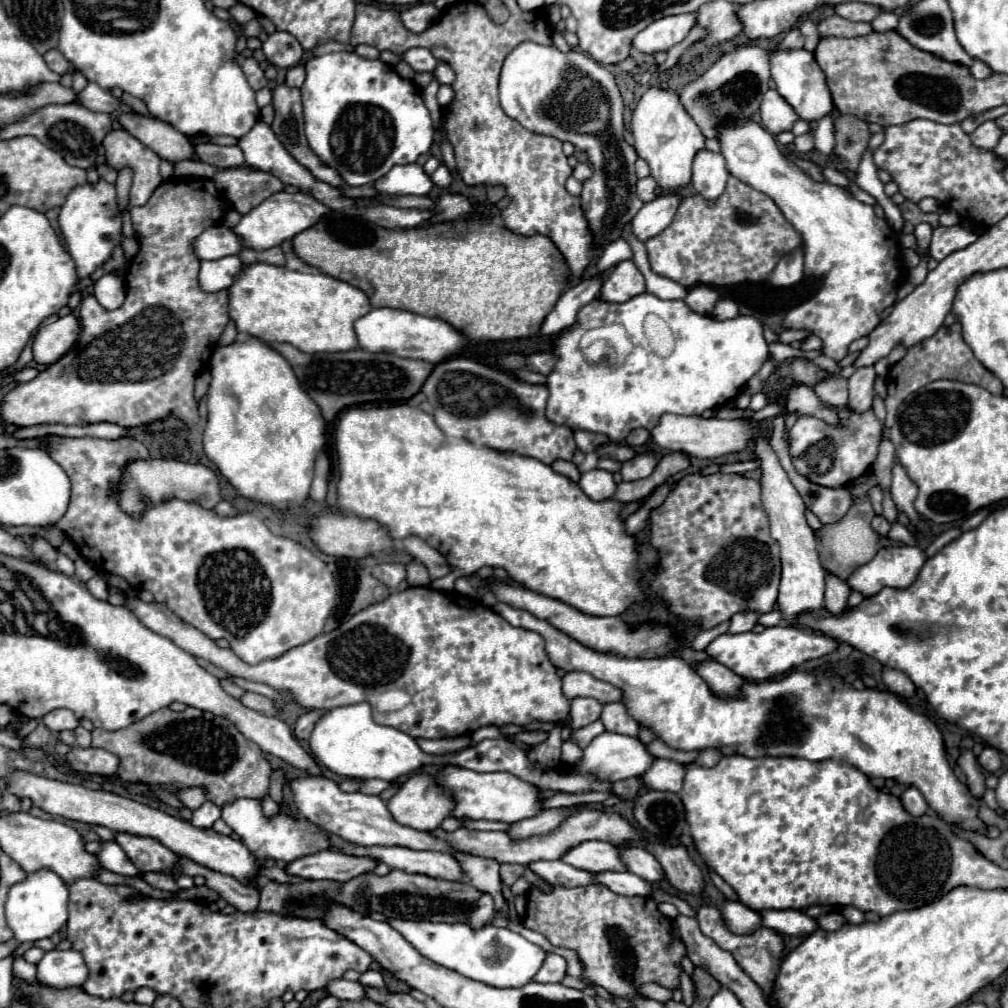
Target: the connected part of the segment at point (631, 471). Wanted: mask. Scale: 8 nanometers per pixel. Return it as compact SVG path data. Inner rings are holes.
M650 449L646 451L640 451L634 459L626 461L622 465L622 479L624 481L638 481L642 477L648 477L652 471L656 469L656 459L654 459L654 453Z

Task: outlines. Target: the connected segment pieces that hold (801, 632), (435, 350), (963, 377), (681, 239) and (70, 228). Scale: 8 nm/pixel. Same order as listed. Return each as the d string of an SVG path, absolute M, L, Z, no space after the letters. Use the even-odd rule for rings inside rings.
M776 625L776 627L766 627L762 633L742 633L742 635L720 635L716 637L706 653L716 659L718 663L726 665L746 681L768 681L774 677L780 677L794 667L802 665L804 661L824 657L832 651L838 649L838 641L828 637L828 635L814 635L806 629L800 627L786 627L786 625Z
M372 309L364 317L360 317L354 323L354 331L358 337L358 347L370 353L392 353L392 355L402 355L410 359L422 359L428 363L440 363L452 353L458 353L466 347L468 339L452 329L448 323L440 319L430 319L422 317L410 311L400 311L400 309Z
M954 323L950 327L940 327L938 333L918 345L914 345L910 351L906 351L904 359L900 359L896 365L892 365L888 377L886 377L886 387L888 387L888 397L886 397L886 427L890 427L894 423L896 417L896 409L898 405L914 391L918 391L920 387L924 387L930 381L936 379L956 379L962 383L972 383L972 385L980 385L986 391L994 393L994 395L1002 395L1004 387L1000 383L1000 379L996 379L990 371L986 371L978 359L972 355L970 347L964 343L962 339L962 327L960 323Z
M732 175L728 179L726 191L724 191L722 199L718 199L716 207L706 207L706 203L702 203L700 195L688 197L680 203L672 223L660 235L646 241L652 271L662 277L668 277L684 287L696 287L696 285L730 287L730 285L738 285L738 283L746 283L746 281L762 283L768 279L768 275L774 271L776 263L784 255L800 249L802 245L804 245L802 235L782 215L782 211L776 207L776 203L762 191L752 189L750 185L746 185L744 181L740 181L738 177L732 177Z
M98 181L98 185L88 183L76 187L68 195L66 203L60 207L60 234L62 239L66 239L66 247L76 263L78 277L88 277L98 265L102 265L110 257L112 249L120 243L122 211L118 211L114 197L114 185ZM114 213L118 213L118 217L114 217Z

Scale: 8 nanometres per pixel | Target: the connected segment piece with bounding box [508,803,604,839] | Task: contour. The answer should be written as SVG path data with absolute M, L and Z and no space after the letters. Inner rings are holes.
M576 803L570 807L556 807L556 809L546 809L534 817L522 819L518 823L512 823L512 827L508 829L510 835L514 835L514 839L526 839L526 837L534 837L534 835L546 835L550 831L554 831L562 821L566 821L568 817L574 817L586 809L596 809L602 811L604 803Z

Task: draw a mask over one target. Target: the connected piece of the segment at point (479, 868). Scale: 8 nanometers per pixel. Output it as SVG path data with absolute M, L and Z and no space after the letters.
M456 853L456 859L462 863L462 867L466 867L466 875L470 875L470 879L466 879L466 883L478 887L480 891L488 893L494 899L492 923L496 927L508 927L510 921L504 919L504 915L502 915L502 907L504 907L506 899L502 895L498 861L482 859L482 857L476 857L476 855L462 855L462 853Z

